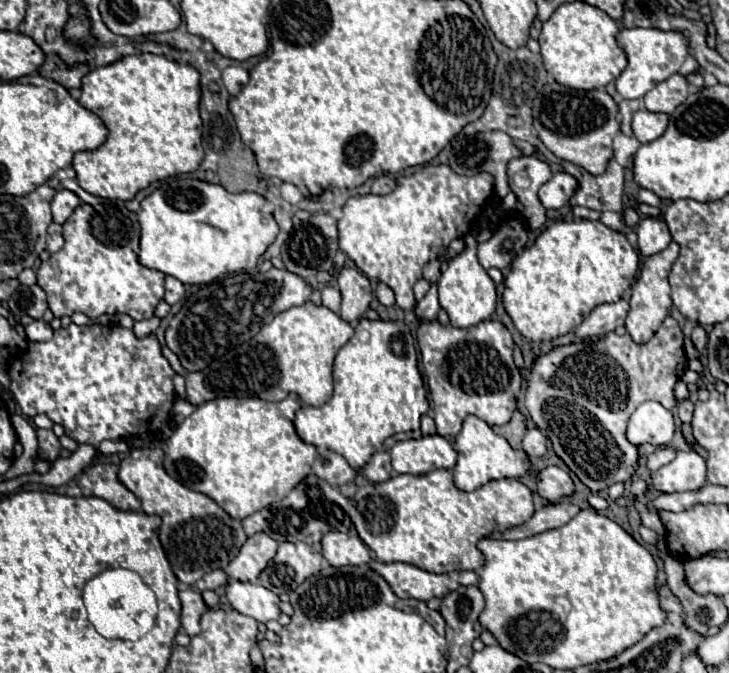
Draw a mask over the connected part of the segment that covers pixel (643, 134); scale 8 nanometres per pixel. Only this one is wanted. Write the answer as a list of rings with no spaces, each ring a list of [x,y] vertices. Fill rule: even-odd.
[[[644,108],[638,110],[638,112],[634,112],[632,130],[634,130],[634,136],[642,144],[652,142],[658,136],[662,136],[662,132],[666,130],[666,126],[668,126],[668,116],[666,114],[654,114],[654,112],[648,112]]]

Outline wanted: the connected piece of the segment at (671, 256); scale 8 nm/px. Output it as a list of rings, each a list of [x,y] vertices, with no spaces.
[[[672,240],[666,250],[642,260],[640,276],[638,276],[636,284],[632,286],[630,310],[628,310],[628,318],[626,318],[626,330],[632,336],[632,340],[638,342],[638,344],[644,344],[644,342],[648,342],[654,336],[654,332],[660,328],[662,320],[668,316],[668,312],[672,308],[668,274],[670,274],[670,268],[672,268],[676,258],[678,258],[678,244]]]

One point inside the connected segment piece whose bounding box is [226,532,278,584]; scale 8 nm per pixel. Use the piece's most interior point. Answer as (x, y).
(258, 550)

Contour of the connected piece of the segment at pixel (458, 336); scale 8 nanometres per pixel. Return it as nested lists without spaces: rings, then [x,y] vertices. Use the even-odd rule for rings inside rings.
[[[438,320],[422,322],[418,328],[418,346],[440,436],[456,436],[468,414],[482,418],[490,426],[510,422],[522,388],[522,376],[512,358],[512,336],[502,322],[484,320],[474,328],[442,326]]]

